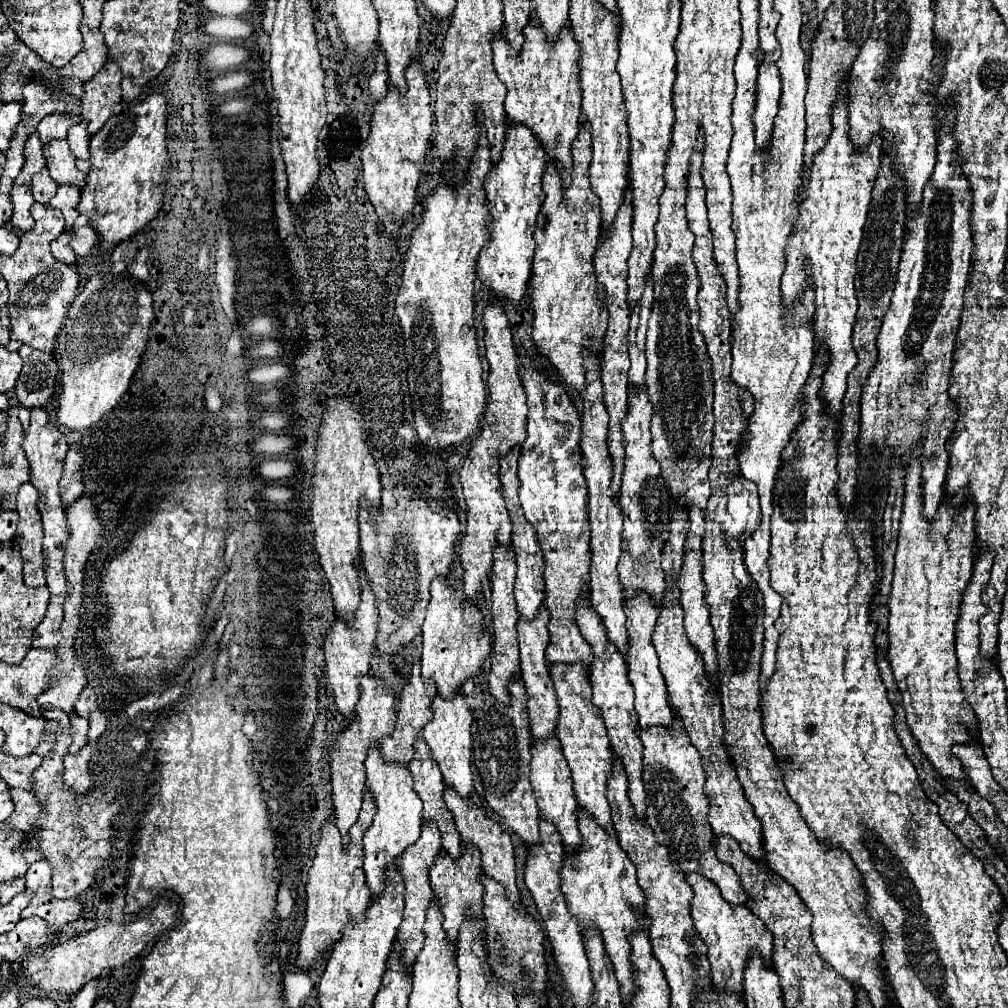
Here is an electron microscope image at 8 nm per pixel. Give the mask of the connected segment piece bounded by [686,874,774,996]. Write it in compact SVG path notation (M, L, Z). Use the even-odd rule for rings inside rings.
M688 874L688 884L694 890L692 898L692 918L698 934L708 946L708 960L712 964L712 982L714 990L720 994L736 994L742 996L744 990L744 970L750 958L750 952L756 950L762 958L766 968L772 968L772 934L766 930L766 926L746 908L736 906L732 908L720 894L718 886L704 878L702 874Z

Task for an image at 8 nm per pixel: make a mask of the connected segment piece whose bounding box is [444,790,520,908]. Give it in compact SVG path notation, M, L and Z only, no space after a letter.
M444 790L444 802L448 806L448 810L454 816L456 822L456 830L460 834L460 838L464 842L472 842L480 852L482 852L482 872L490 878L494 878L496 882L500 882L506 890L508 900L514 904L514 908L520 906L520 894L518 894L518 886L516 886L516 864L514 864L514 850L512 850L512 840L508 836L508 832L502 828L500 822L492 820L484 808L478 808L474 802L470 802L470 806L466 806L466 802L462 802L458 798L458 794L454 794L454 790Z

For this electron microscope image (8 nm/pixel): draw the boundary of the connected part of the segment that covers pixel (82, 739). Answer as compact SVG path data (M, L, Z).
M70 714L68 718L70 718L70 730L72 730L72 744L70 744L69 753L76 755L88 744L86 734L88 734L90 722L78 714Z

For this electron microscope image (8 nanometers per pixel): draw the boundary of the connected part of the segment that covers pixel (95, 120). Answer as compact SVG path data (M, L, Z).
M108 62L90 82L86 82L80 104L84 120L88 120L88 136L94 136L106 120L114 116L112 106L120 102L120 80L122 72L118 70L118 64Z

